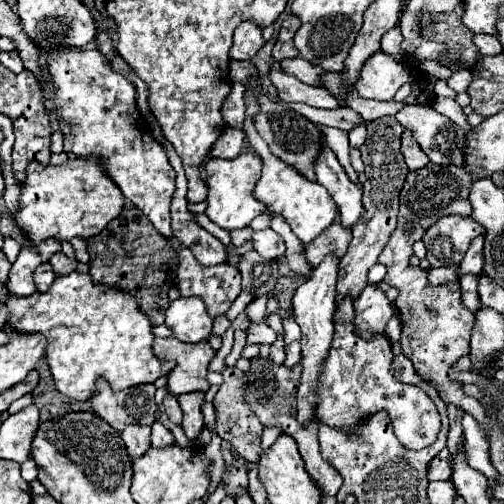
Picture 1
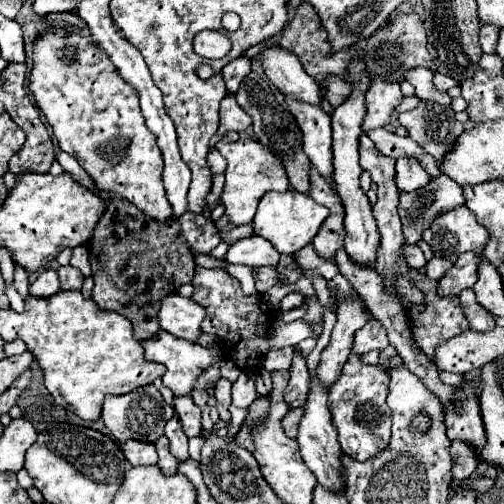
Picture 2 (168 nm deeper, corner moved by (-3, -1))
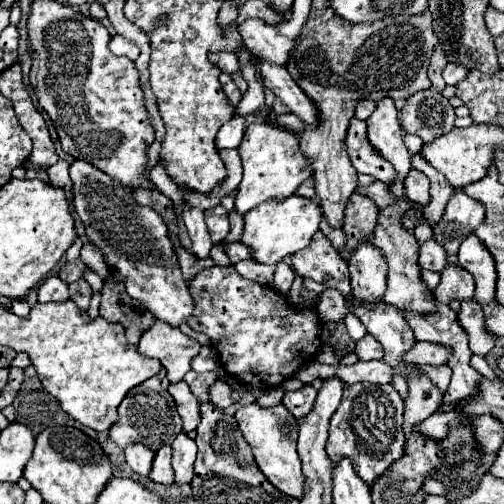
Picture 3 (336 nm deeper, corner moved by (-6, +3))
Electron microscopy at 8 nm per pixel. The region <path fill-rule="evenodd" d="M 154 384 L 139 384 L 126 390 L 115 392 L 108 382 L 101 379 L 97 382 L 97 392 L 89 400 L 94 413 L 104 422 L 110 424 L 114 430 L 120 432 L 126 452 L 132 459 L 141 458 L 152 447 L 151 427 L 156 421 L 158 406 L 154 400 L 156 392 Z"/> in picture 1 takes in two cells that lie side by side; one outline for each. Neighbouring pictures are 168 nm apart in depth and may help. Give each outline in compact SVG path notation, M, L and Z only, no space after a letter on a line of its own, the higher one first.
M101 379L97 382L97 392L89 402L96 416L120 433L131 424L152 427L159 410L154 400L156 389L152 383L115 392L108 382Z
M126 425L120 436L126 447L126 452L132 459L141 458L152 447L151 426Z

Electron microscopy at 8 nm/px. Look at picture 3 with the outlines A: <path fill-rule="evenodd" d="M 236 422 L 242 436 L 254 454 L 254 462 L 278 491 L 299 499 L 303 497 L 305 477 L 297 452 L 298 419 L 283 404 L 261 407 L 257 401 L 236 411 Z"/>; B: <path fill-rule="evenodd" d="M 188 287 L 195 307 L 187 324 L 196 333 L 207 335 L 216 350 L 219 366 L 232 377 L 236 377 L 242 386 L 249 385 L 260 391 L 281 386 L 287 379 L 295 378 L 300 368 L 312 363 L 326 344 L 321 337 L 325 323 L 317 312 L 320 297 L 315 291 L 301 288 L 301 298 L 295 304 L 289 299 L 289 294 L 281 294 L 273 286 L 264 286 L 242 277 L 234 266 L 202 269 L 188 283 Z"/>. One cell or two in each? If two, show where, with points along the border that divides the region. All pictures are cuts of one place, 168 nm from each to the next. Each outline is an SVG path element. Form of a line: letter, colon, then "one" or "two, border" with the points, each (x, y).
A: one
B: one

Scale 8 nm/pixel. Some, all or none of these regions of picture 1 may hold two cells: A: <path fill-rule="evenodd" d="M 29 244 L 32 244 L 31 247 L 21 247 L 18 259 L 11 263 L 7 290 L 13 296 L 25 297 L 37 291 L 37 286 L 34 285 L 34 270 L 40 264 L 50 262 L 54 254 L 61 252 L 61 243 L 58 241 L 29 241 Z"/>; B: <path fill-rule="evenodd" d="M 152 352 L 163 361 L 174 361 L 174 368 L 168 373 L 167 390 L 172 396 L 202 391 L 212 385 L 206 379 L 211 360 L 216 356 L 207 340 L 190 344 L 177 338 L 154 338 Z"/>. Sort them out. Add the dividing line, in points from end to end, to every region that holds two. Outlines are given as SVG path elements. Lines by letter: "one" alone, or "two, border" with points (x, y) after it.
A: one
B: one

